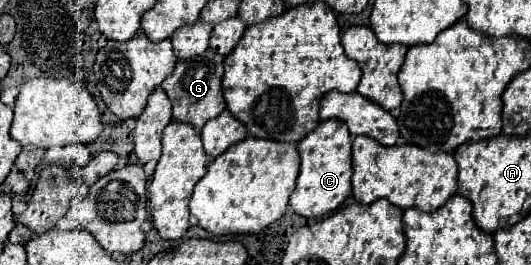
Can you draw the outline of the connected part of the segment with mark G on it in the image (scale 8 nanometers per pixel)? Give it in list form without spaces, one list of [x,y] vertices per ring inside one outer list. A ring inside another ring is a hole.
[[[212,49],[194,59],[176,63],[174,73],[162,83],[162,89],[172,101],[172,119],[178,123],[190,123],[196,127],[196,131],[200,131],[206,121],[218,117],[226,109],[222,97],[222,73],[224,73],[224,57],[216,55]]]

